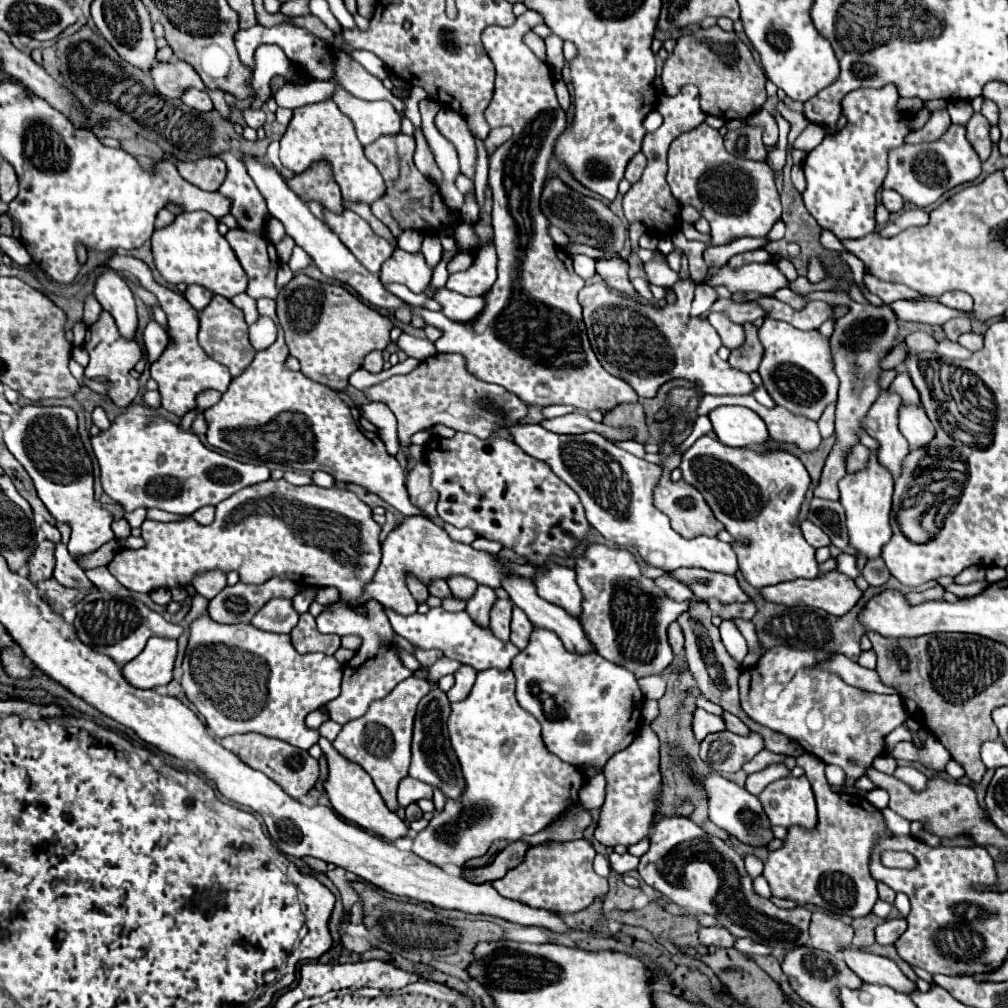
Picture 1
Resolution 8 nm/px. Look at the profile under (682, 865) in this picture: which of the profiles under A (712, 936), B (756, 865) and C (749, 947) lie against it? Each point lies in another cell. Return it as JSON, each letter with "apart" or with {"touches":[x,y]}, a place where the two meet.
{"A":{"touches":[727,930]},"B":{"touches":[746,870]},"C":{"touches":[765,945]}}

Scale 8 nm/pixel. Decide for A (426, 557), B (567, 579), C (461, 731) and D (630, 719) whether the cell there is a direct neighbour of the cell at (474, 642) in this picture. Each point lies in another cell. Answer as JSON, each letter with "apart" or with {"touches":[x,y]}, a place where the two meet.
{"A":{"touches":[401,614]},"B":"apart","C":{"touches":[492,668]},"D":{"touches":[513,658]}}

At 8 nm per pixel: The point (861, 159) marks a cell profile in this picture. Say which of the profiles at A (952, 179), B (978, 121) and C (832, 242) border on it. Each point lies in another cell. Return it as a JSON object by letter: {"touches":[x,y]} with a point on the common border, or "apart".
{"A":{"touches":[887,161]},"B":"apart","C":{"touches":[831,232]}}

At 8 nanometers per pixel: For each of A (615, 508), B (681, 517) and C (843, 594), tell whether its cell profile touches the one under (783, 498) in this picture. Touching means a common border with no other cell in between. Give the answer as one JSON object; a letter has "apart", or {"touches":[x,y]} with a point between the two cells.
{"A":{"touches":[736,556]},"B":{"touches":[705,502]},"C":{"touches":[789,580]}}

